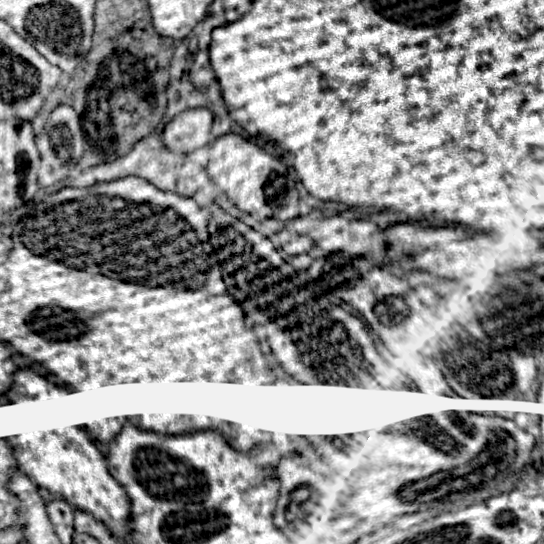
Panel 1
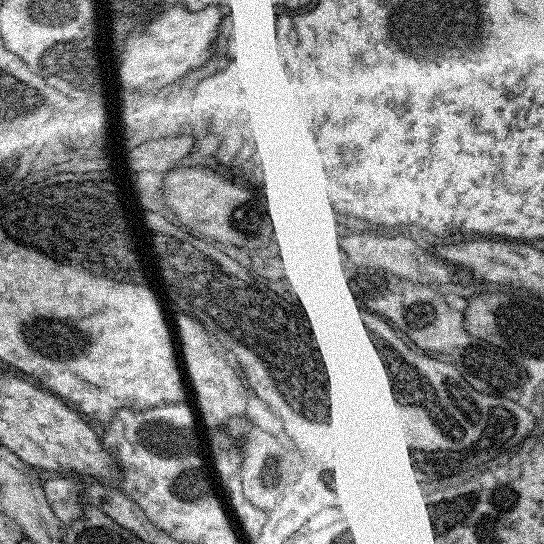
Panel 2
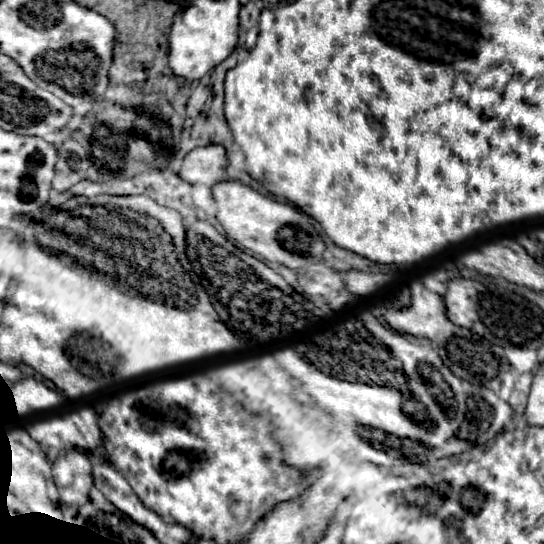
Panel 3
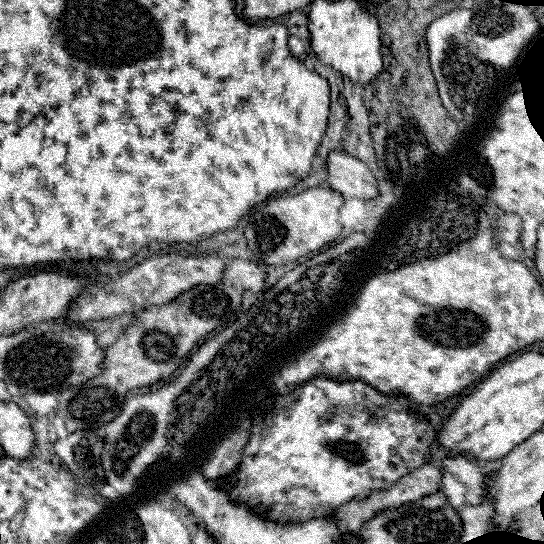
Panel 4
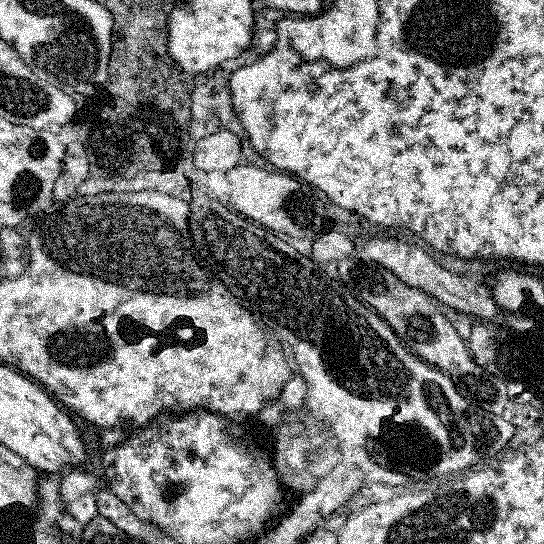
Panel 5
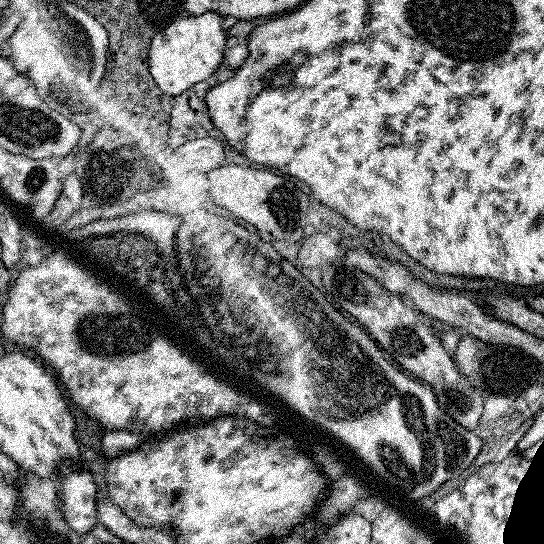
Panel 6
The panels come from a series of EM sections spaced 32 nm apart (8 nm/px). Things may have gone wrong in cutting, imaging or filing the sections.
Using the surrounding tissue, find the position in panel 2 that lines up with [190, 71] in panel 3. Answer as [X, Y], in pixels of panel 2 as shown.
[150, 82]

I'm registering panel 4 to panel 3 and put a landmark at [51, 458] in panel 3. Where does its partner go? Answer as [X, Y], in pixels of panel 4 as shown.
[490, 470]

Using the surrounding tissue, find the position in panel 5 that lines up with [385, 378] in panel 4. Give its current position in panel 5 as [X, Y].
[140, 403]

